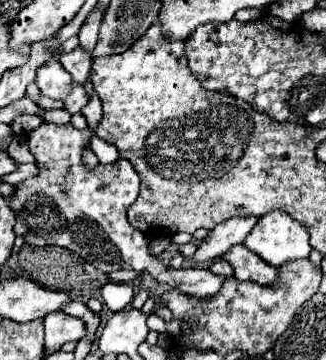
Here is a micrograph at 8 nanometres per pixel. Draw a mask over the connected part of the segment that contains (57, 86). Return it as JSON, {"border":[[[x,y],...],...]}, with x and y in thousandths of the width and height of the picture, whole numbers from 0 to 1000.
{"border":[[[156,167],[113,194],[107,233],[120,239],[132,267],[150,267],[163,278],[199,278],[218,256],[224,222],[175,167]]]}

